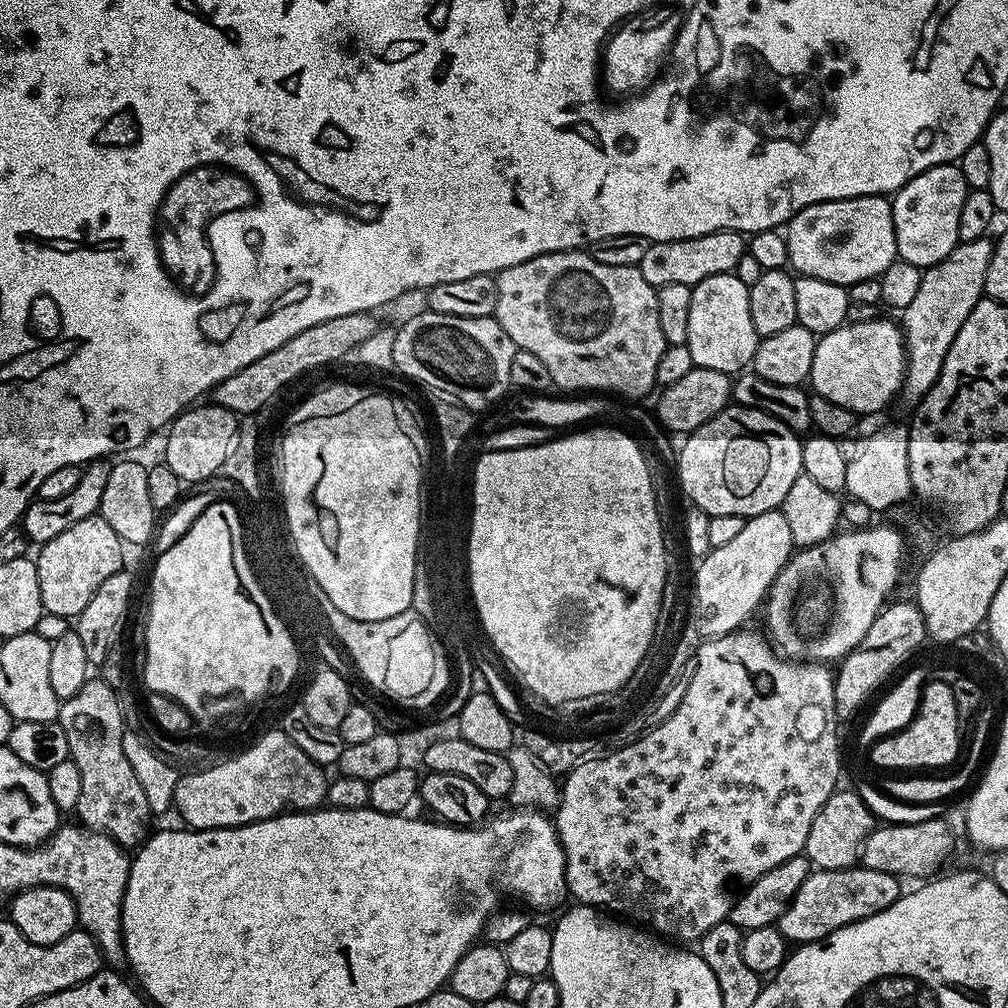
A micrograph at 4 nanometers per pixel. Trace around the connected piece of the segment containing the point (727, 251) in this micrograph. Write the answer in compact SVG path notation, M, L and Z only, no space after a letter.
M715 232L685 240L657 240L649 243L642 262L638 265L642 278L654 289L675 284L696 285L714 274L735 273L738 258L746 254L746 236L743 232Z

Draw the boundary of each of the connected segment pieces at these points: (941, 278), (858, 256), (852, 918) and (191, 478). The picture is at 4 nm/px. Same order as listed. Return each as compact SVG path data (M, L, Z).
M991 239L974 242L961 242L942 262L932 268L923 269L924 277L918 286L918 295L910 301L910 306L902 309L902 331L904 334L904 387L902 400L909 406L915 406L924 399L924 395L938 382L946 354L962 330L962 322L970 318L970 310L978 306L984 296L986 270L990 270L992 257Z
M855 196L811 204L792 216L786 235L789 265L796 267L799 275L822 278L822 282L847 286L875 280L898 258L892 201L888 196Z
M863 866L842 870L813 870L798 888L788 909L780 915L778 927L785 940L797 945L821 940L842 926L870 918L886 910L902 895L901 881L882 870Z
M215 402L203 404L181 412L166 429L163 463L168 464L185 485L200 484L216 476L237 438L237 413Z

